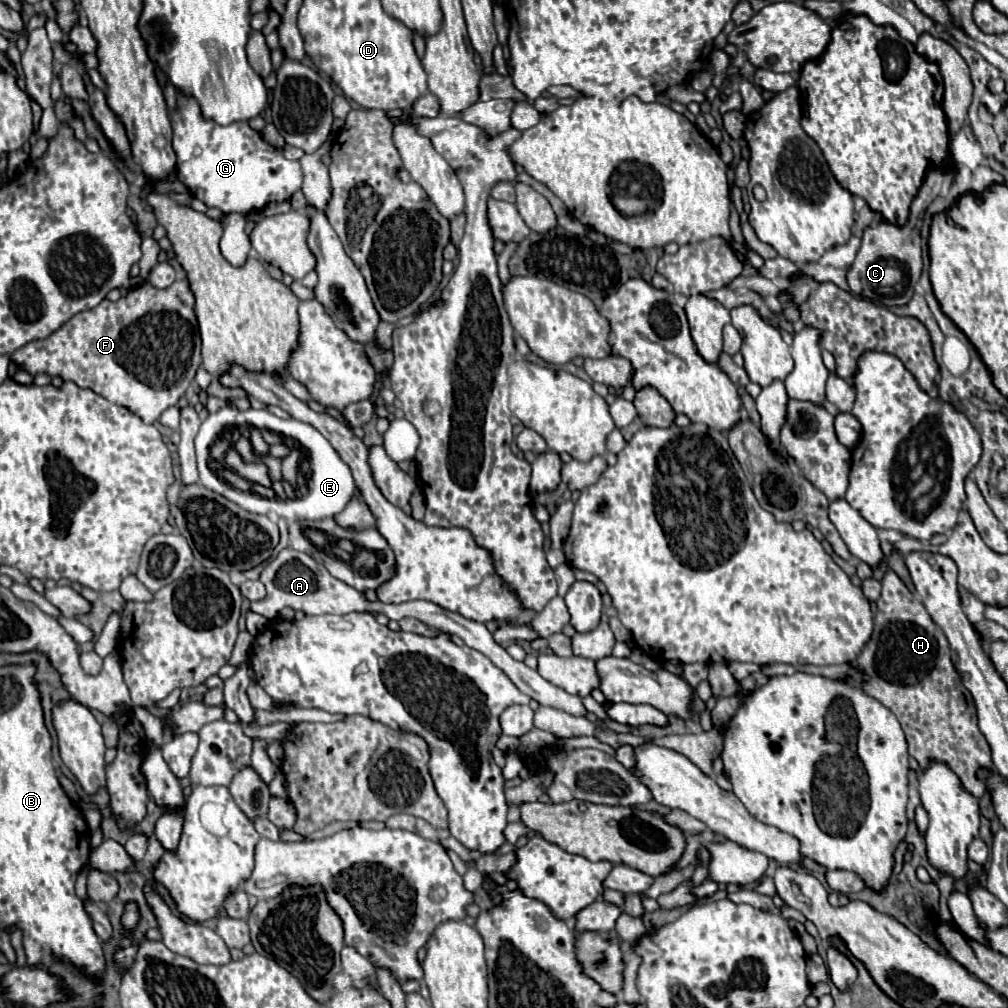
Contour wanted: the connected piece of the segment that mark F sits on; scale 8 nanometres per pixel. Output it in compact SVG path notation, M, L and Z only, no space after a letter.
M185 280L165 290L143 282L117 302L103 300L99 308L79 312L49 338L19 348L11 354L11 362L31 376L47 374L71 380L79 388L89 388L109 402L129 408L145 424L153 424L165 408L179 402L201 364L193 302Z

